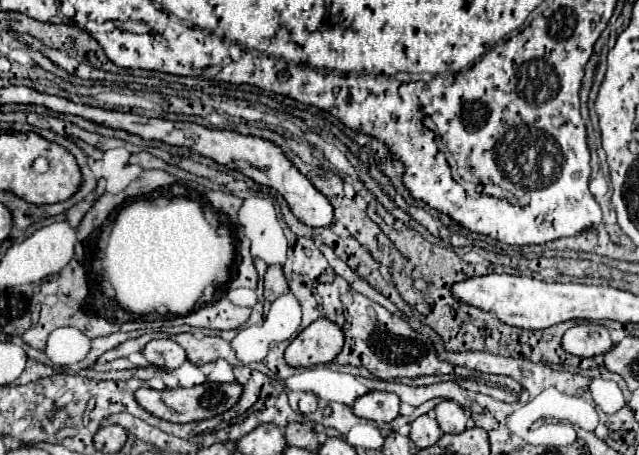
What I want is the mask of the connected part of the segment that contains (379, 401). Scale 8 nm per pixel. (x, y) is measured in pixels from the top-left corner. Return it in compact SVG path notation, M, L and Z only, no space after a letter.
M370 391L354 403L352 411L362 419L388 423L400 415L400 399L394 393Z

